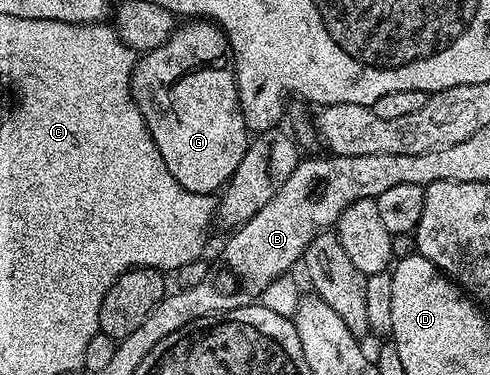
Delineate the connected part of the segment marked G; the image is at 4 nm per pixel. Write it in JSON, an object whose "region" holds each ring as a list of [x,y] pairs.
{"region":[[[202,19],[180,24],[171,32],[171,37],[161,43],[161,47],[142,54],[136,60],[131,73],[131,94],[145,119],[153,143],[157,143],[161,159],[165,159],[165,167],[169,167],[169,175],[173,175],[185,191],[218,194],[231,180],[233,171],[237,171],[237,163],[241,163],[249,144],[249,130],[239,102],[227,34],[218,25]]]}

